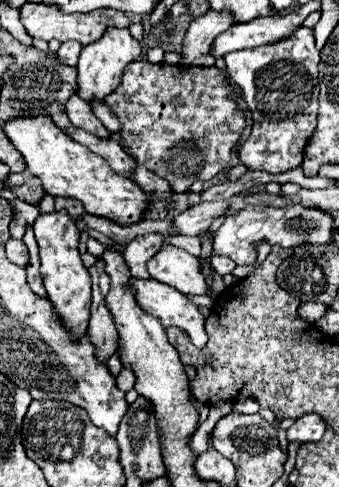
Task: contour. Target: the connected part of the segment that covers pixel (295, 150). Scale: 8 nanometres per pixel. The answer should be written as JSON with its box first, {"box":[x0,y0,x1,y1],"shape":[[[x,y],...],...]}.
{"box":[224,28,320,174],"shape":[[[300,28],[286,42],[238,50],[224,56],[230,80],[240,88],[252,110],[254,128],[240,148],[240,160],[250,170],[278,174],[300,166],[304,146],[310,140],[318,118],[318,64],[320,52],[314,46],[314,30]]]}

